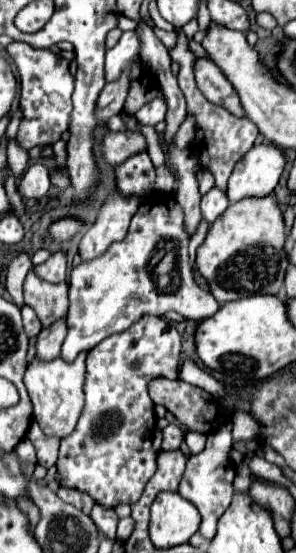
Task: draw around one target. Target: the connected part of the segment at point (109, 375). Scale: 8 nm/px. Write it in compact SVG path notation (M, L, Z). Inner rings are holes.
M164 318L140 320L120 334L104 338L104 342L96 346L96 350L88 352L86 382L84 382L86 404L74 432L60 442L60 456L56 462L56 468L62 476L62 486L82 490L108 508L114 508L120 502L132 504L136 502L136 498L140 498L146 482L152 478L156 470L156 450L150 448L156 418L152 410L154 402L148 396L148 382L158 376L178 378L178 364L180 364L180 334Z

